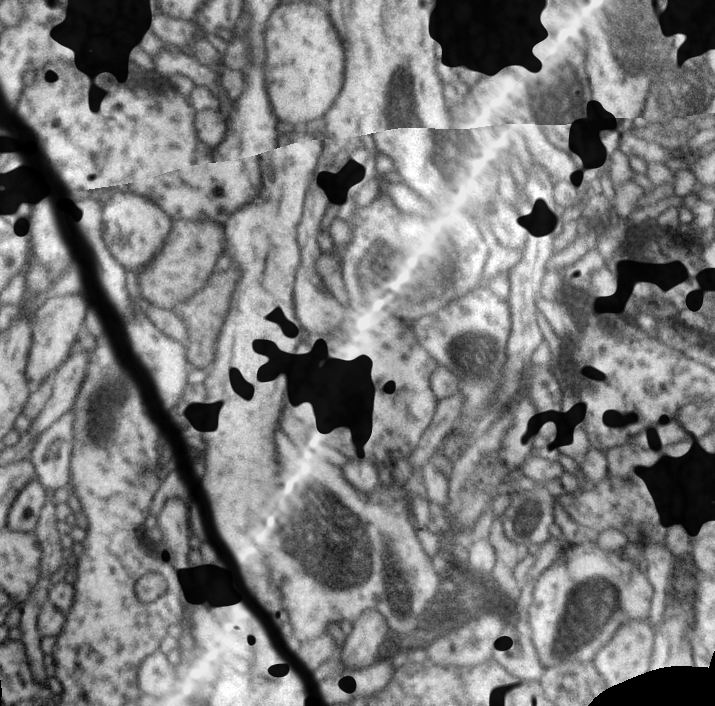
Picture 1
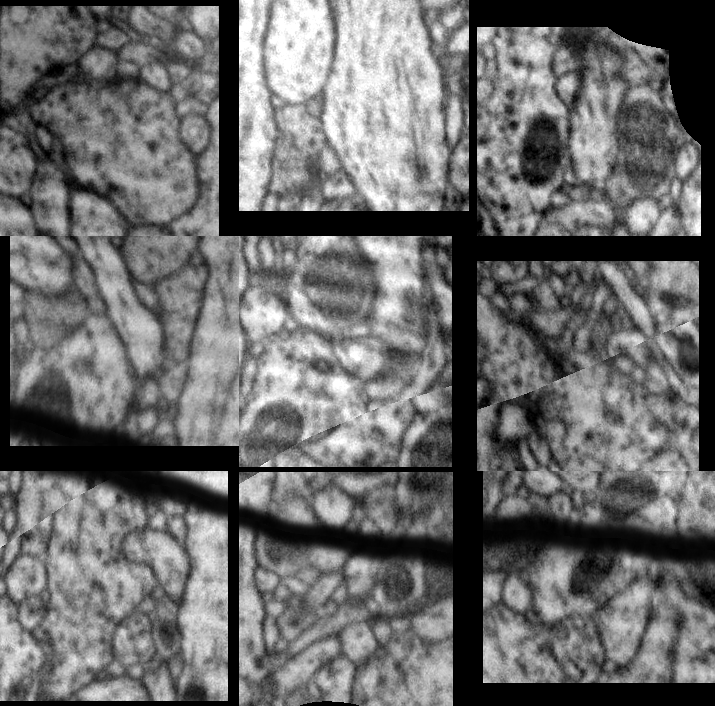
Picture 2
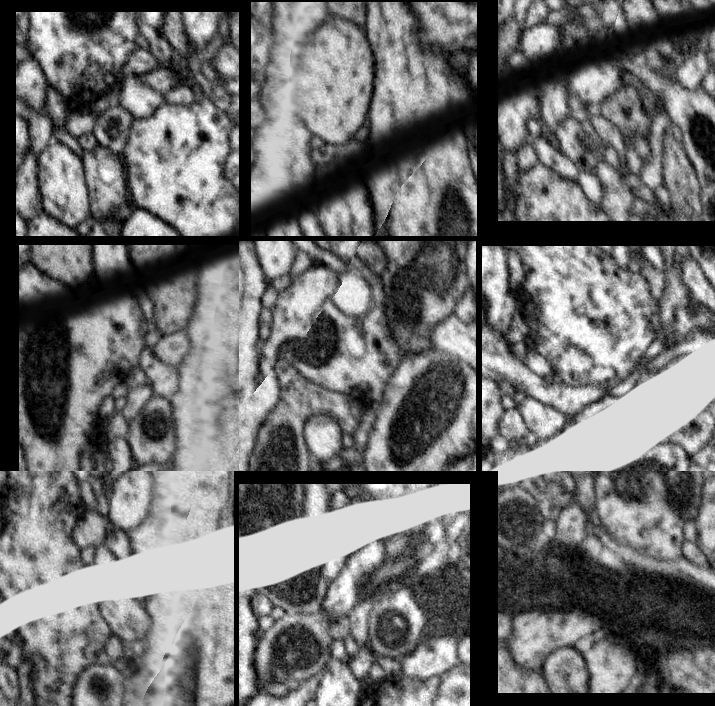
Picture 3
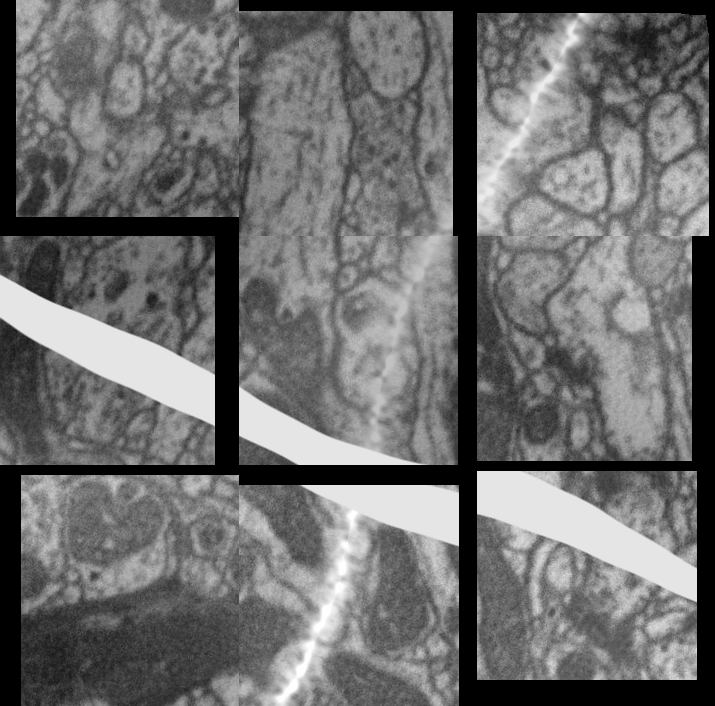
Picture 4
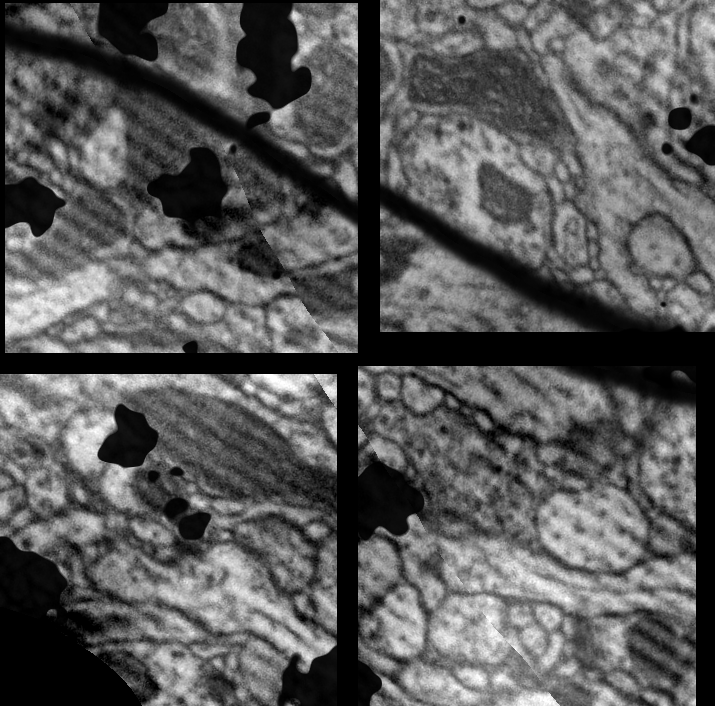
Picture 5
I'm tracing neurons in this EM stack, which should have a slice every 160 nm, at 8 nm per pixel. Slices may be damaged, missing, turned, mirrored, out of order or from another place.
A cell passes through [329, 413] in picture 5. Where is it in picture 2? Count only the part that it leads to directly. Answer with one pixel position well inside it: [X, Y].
[263, 314]

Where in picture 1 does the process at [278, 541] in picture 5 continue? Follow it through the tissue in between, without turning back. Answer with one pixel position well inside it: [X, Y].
[205, 311]

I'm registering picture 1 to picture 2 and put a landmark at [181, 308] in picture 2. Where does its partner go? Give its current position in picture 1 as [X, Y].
[189, 323]

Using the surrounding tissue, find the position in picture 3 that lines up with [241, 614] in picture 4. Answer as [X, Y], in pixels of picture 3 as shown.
[453, 583]

